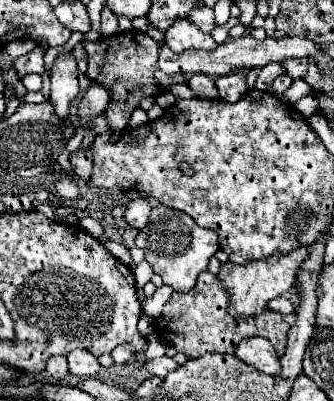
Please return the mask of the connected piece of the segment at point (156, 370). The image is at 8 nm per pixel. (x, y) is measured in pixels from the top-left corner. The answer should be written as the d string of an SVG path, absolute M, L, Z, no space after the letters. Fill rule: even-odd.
M162 356L162 358L156 358L156 360L148 360L144 366L152 376L160 376L160 378L164 378L170 370L178 368L178 364L168 356Z

